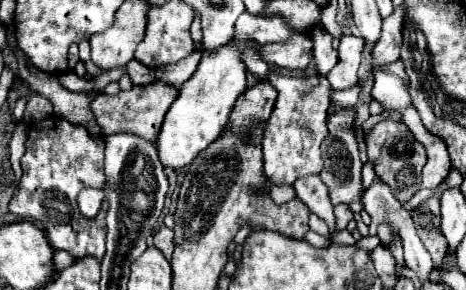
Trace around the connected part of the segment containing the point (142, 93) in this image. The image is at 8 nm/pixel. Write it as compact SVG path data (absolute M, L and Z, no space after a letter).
M152 82L146 86L134 86L128 92L120 90L116 96L108 96L102 92L94 98L92 112L96 116L98 126L102 128L104 136L126 132L126 134L138 134L140 138L156 142L164 116L166 116L170 104L176 100L176 96L178 96L178 88L174 88L170 84L162 84L162 82Z

